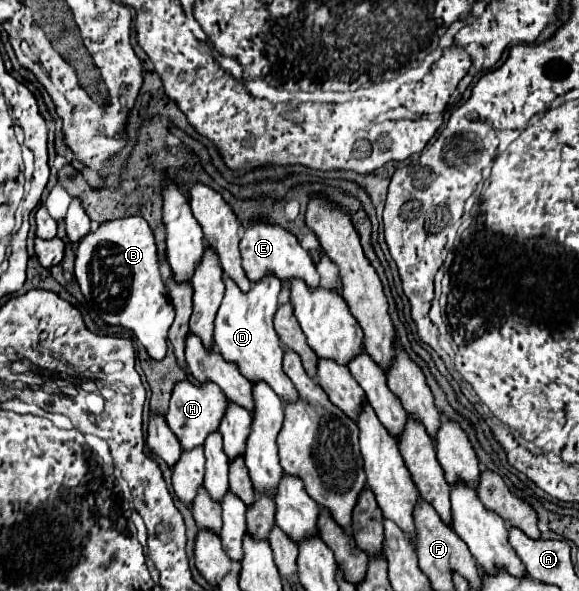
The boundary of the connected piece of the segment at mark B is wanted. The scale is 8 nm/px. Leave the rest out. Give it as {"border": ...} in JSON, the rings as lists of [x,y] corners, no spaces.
{"border":[[[130,215],[130,217],[100,223],[96,231],[90,231],[86,237],[82,237],[82,241],[78,241],[76,245],[74,273],[86,303],[92,303],[90,307],[96,309],[106,323],[130,329],[152,359],[162,359],[166,355],[168,327],[174,319],[174,309],[172,309],[172,301],[166,295],[164,281],[160,277],[158,253],[156,253],[152,229],[140,215]]]}

